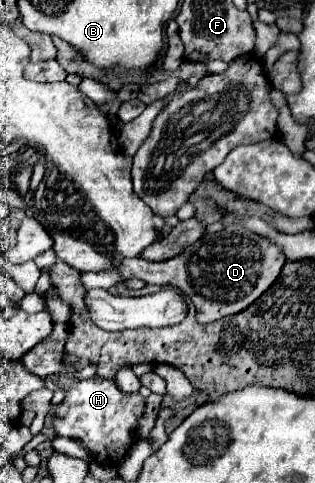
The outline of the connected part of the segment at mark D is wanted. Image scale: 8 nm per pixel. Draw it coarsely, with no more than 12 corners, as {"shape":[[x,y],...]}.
{"shape":[[234,224],[172,260],[84,272],[178,288],[208,324],[248,308],[280,276],[278,246]]}

